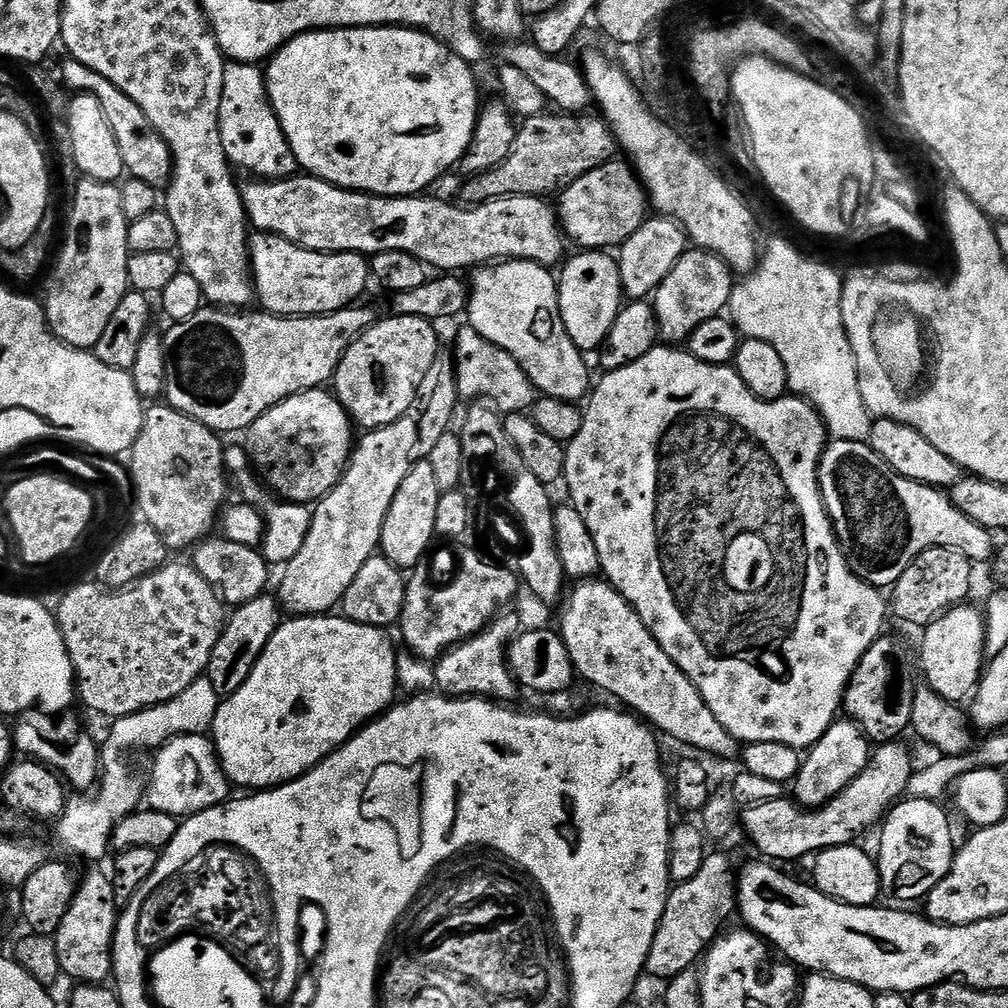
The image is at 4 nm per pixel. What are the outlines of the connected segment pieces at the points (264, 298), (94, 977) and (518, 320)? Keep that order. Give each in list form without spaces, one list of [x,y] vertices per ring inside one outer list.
[[[253,231],[248,242],[248,259],[252,266],[252,282],[254,285],[254,296],[258,301],[259,307],[265,313],[273,316],[325,316],[331,312],[337,312],[343,308],[355,305],[356,300],[364,292],[364,287],[370,284],[370,264],[365,257],[361,256],[359,252],[315,252],[314,250],[306,250],[302,246],[298,246],[294,242],[290,242],[281,236],[275,236],[269,232]]]
[[[107,871],[92,872],[79,881],[70,910],[58,926],[55,934],[58,962],[61,973],[72,982],[104,984],[112,976],[112,947],[116,933],[118,905],[114,898],[114,886]]]
[[[501,260],[494,264],[485,264],[471,273],[470,291],[468,294],[468,306],[466,309],[467,323],[482,338],[486,338],[494,346],[498,346],[502,350],[506,350],[514,358],[514,362],[518,362],[518,366],[522,366],[522,370],[526,374],[526,378],[530,378],[530,382],[536,387],[540,396],[549,396],[550,398],[558,398],[569,402],[580,402],[589,395],[590,380],[588,384],[588,364],[585,353],[581,352],[578,346],[574,346],[574,342],[570,338],[570,334],[566,334],[566,326],[560,317],[560,290],[558,280],[555,275],[551,276],[549,269],[543,264],[534,264],[529,260]]]

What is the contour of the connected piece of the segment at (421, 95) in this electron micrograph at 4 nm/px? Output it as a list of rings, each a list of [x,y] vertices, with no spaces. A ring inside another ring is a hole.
[[[377,26],[375,28],[333,28],[331,30],[317,30],[314,32],[303,32],[300,36],[293,36],[287,44],[282,45],[266,64],[266,79],[269,102],[273,106],[274,114],[277,115],[278,122],[285,132],[286,142],[289,143],[290,150],[293,151],[294,158],[297,160],[299,167],[308,170],[312,163],[316,160],[316,168],[314,174],[319,180],[325,180],[331,184],[338,185],[339,188],[350,188],[353,192],[371,192],[373,196],[415,196],[423,193],[443,172],[448,172],[451,168],[455,169],[460,163],[460,159],[466,154],[466,150],[472,141],[472,135],[476,129],[476,117],[479,116],[482,109],[482,99],[480,100],[480,88],[476,85],[476,76],[473,65],[467,64],[462,58],[458,58],[458,54],[454,54],[449,48],[443,44],[441,40],[431,36],[430,33],[419,28],[405,28],[403,26]],[[312,136],[316,136],[316,156],[312,153]]]

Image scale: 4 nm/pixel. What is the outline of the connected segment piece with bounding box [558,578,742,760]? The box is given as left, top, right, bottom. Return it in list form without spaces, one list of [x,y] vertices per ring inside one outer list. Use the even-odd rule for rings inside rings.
[[[600,578],[581,580],[573,588],[576,589],[563,597],[558,631],[566,642],[566,650],[570,650],[577,677],[621,700],[616,702],[647,721],[657,733],[665,732],[670,739],[709,752],[720,760],[732,760],[735,756],[737,759],[741,745],[714,718],[694,682],[658,646],[654,634],[646,630],[646,622],[632,609],[632,603]]]

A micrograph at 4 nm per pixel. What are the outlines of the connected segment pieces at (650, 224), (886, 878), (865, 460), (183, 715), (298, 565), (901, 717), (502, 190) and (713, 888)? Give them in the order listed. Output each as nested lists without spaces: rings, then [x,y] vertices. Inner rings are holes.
[[[659,214],[653,215],[653,217],[653,220],[652,217],[645,219],[644,224],[638,226],[638,230],[634,230],[634,234],[630,234],[630,238],[626,238],[626,242],[621,244],[618,249],[620,290],[632,302],[647,301],[655,293],[656,288],[662,286],[666,274],[670,274],[670,270],[674,270],[678,258],[682,258],[682,254],[690,244],[687,234],[675,220]]]
[[[904,798],[887,813],[880,832],[880,856],[878,852],[878,867],[880,869],[880,883],[885,893],[893,892],[900,900],[923,901],[929,892],[946,878],[952,869],[954,849],[950,838],[950,816],[939,808],[935,799],[914,800]]]
[[[832,440],[825,447],[820,459],[820,493],[824,509],[832,519],[832,528],[840,539],[840,546],[848,557],[848,565],[859,580],[873,584],[881,590],[891,589],[893,584],[906,574],[906,566],[918,558],[927,548],[955,548],[966,559],[979,562],[991,561],[994,556],[993,533],[978,526],[974,518],[966,518],[962,510],[952,504],[951,495],[928,484],[919,484],[905,476],[899,476],[880,457],[868,442]]]
[[[203,675],[190,686],[186,686],[186,690],[178,694],[178,698],[170,698],[170,702],[162,702],[129,716],[115,717],[111,721],[112,729],[109,730],[104,744],[102,740],[100,762],[103,775],[98,781],[98,787],[91,794],[69,795],[64,813],[59,816],[55,825],[61,846],[84,860],[100,860],[110,852],[114,826],[122,822],[122,818],[137,811],[146,796],[145,781],[132,769],[128,755],[131,752],[144,752],[147,748],[161,748],[163,744],[169,744],[175,736],[199,736],[207,733],[220,708],[221,699],[207,675]]]
[[[442,350],[434,358],[434,366],[430,366],[430,374],[426,374],[424,379],[425,385],[432,393],[428,397],[425,395],[413,408],[410,409],[406,416],[400,420],[394,421],[381,428],[373,428],[363,433],[364,437],[359,437],[358,443],[355,445],[352,453],[352,459],[348,462],[348,467],[344,470],[344,476],[334,487],[322,497],[321,500],[312,508],[312,521],[310,522],[310,534],[306,534],[306,542],[302,546],[302,550],[298,550],[298,554],[294,554],[294,558],[290,558],[287,564],[283,565],[282,572],[284,577],[280,580],[280,592],[278,591],[278,600],[282,605],[285,613],[291,614],[293,617],[298,616],[322,616],[333,611],[332,608],[341,603],[346,594],[346,590],[350,590],[350,582],[354,582],[354,577],[358,575],[358,570],[362,570],[362,566],[366,566],[366,562],[371,556],[377,555],[380,546],[380,535],[382,534],[382,522],[386,518],[386,514],[390,510],[390,502],[394,502],[394,494],[398,494],[398,486],[402,486],[402,478],[406,478],[406,474],[410,474],[410,470],[419,460],[427,460],[430,450],[434,450],[434,445],[438,443],[438,438],[442,438],[453,427],[452,415],[456,412],[456,404],[458,405],[458,393],[456,391],[456,366],[454,356],[451,351]]]
[[[884,634],[879,640],[873,642],[870,650],[866,650],[866,654],[860,659],[860,664],[854,670],[852,680],[848,683],[848,689],[844,692],[842,708],[847,719],[853,720],[855,724],[859,724],[863,728],[869,741],[875,742],[877,745],[896,742],[903,737],[900,735],[904,731],[909,731],[917,685],[918,660],[913,649],[911,652],[902,641],[891,640],[888,634]]]
[[[548,115],[527,117],[519,125],[514,146],[510,154],[506,154],[506,162],[494,166],[494,170],[486,170],[463,181],[464,189],[461,190],[459,199],[465,205],[485,204],[488,200],[497,200],[503,196],[544,198],[549,195],[547,192],[555,193],[561,186],[574,183],[582,178],[582,174],[608,163],[617,155],[616,136],[599,115]]]
[[[709,851],[708,857],[702,862],[702,870],[690,878],[690,882],[682,882],[675,885],[669,891],[666,910],[662,910],[662,922],[658,922],[658,930],[654,934],[654,942],[650,946],[650,954],[644,963],[647,975],[653,976],[661,982],[669,982],[676,975],[689,971],[707,953],[712,946],[712,941],[717,939],[718,933],[725,927],[727,922],[738,908],[736,890],[738,887],[738,872],[732,869],[732,860],[724,852]]]

